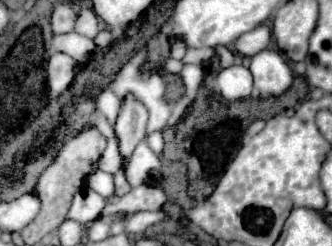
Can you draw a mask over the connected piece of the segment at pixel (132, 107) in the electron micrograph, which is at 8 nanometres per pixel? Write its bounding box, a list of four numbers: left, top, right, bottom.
[114,95,148,161]

